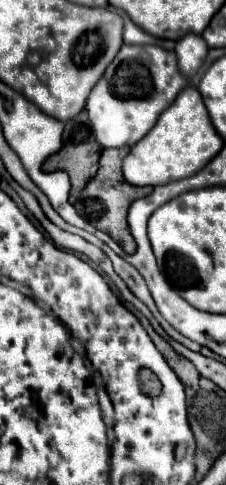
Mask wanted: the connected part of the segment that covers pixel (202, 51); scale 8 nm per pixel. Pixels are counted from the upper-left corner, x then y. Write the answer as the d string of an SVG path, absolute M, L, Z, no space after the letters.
M187 34L177 42L175 54L177 54L177 62L179 62L179 68L185 74L185 78L191 78L199 70L203 58L207 56L207 50L209 48L207 48L205 40L197 34Z

